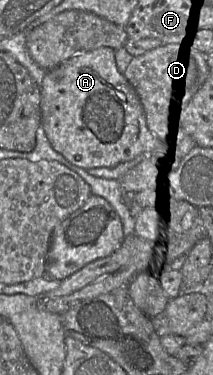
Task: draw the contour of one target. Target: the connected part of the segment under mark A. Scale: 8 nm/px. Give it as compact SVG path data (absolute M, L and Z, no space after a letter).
M112 48L74 55L46 71L39 88L41 126L52 148L73 165L84 170L111 168L137 157L149 158L156 151L143 106L118 71Z

